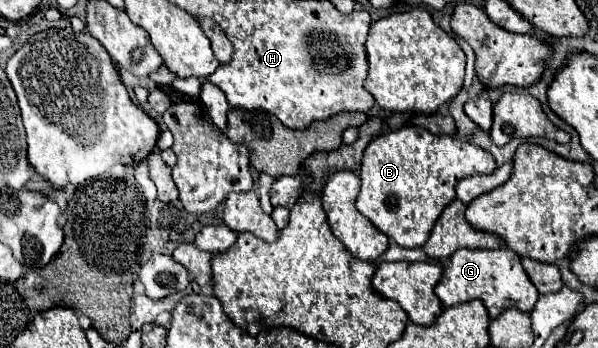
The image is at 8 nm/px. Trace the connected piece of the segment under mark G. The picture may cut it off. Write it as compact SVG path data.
M507 247L455 251L449 257L449 265L443 271L443 279L439 281L435 293L445 307L479 299L485 303L491 319L495 319L507 309L519 309L523 313L531 313L539 299L537 289L533 287L533 283L529 283L529 277L521 267L521 257Z

